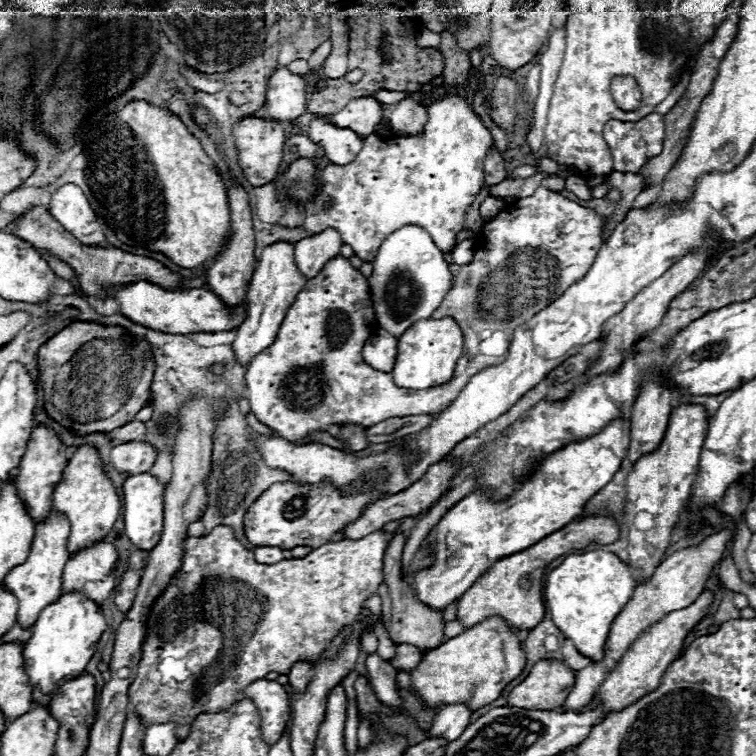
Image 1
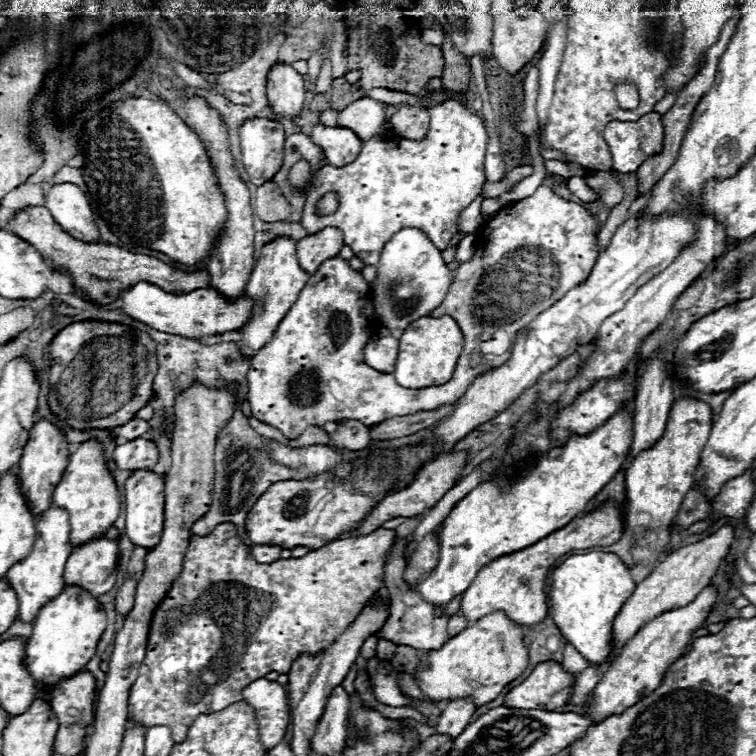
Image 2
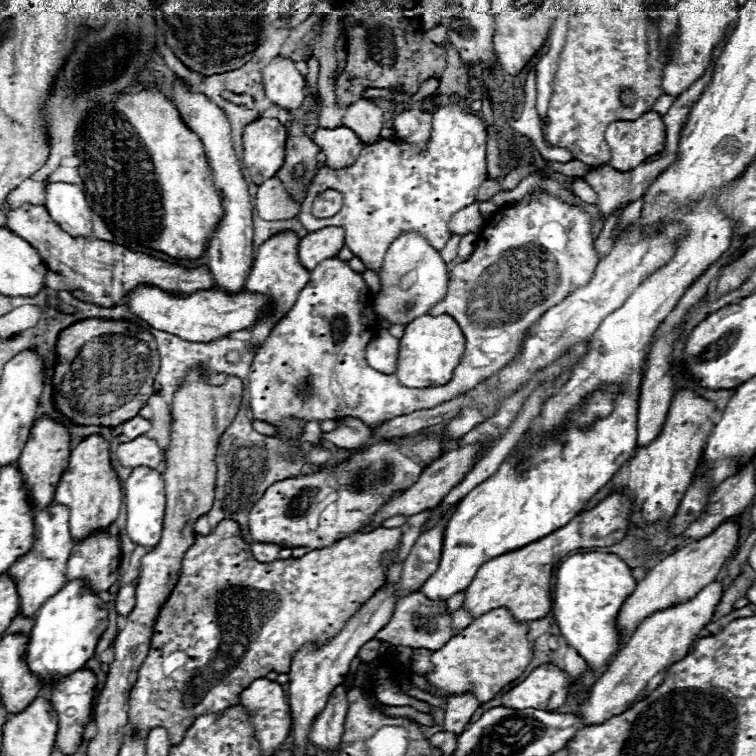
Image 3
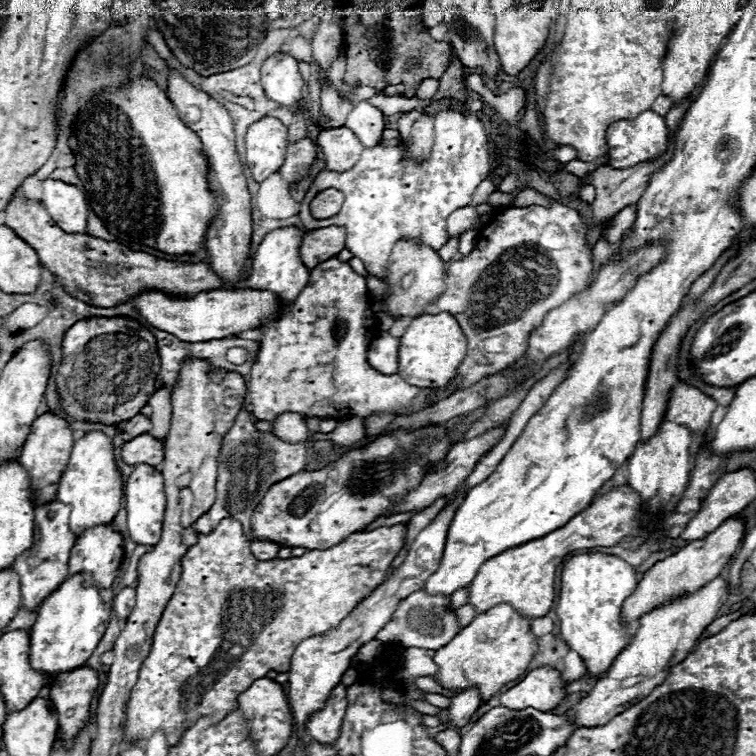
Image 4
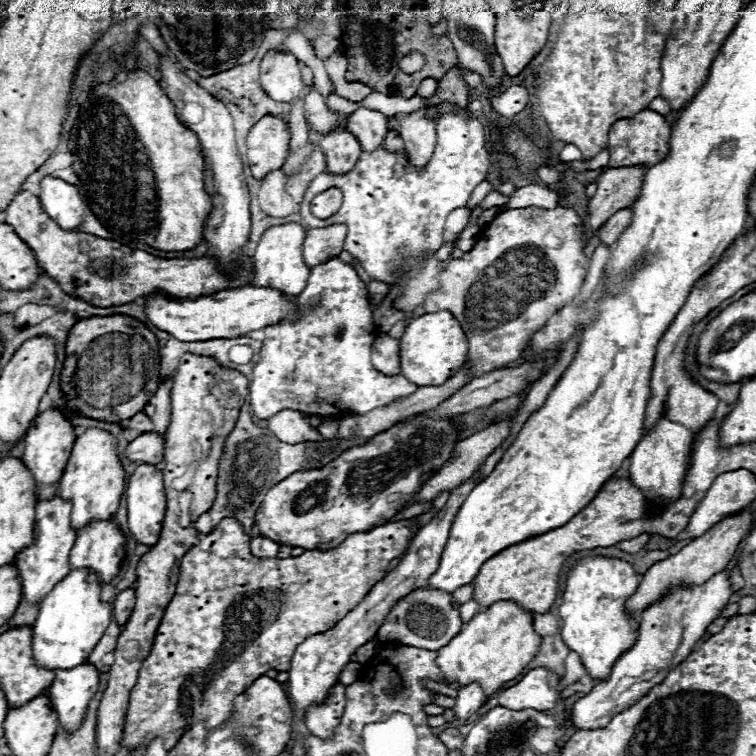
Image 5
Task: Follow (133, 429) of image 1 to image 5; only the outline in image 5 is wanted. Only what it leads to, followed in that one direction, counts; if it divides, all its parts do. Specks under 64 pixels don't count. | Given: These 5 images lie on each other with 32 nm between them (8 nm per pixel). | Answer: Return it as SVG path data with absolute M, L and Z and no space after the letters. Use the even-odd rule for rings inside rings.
M138 412L134 414L130 420L122 420L120 422L124 428L134 428L134 430L140 430L140 432L150 432L154 428L152 420L144 414L144 412Z

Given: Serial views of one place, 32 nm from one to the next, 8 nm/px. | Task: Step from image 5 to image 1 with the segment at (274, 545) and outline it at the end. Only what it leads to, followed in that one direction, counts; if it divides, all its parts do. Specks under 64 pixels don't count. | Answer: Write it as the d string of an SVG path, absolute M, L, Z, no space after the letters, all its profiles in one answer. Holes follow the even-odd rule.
M256 546L252 552L254 552L256 562L260 564L274 564L282 560L282 548L278 546Z

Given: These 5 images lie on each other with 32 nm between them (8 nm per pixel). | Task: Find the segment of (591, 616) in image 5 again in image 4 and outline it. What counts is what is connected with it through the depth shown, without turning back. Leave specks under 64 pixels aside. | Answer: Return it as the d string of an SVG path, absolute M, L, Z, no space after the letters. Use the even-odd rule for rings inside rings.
M580 554L564 564L556 604L560 636L578 652L588 674L594 678L602 678L610 670L614 656L618 656L618 652L622 652L634 638L630 626L622 620L622 604L636 586L638 578L634 568L616 556Z

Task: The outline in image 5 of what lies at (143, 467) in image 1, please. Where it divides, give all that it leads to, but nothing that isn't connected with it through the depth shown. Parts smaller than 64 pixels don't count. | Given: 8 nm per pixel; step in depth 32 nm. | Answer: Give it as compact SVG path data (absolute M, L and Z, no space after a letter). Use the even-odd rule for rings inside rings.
M146 432L128 444L124 454L130 460L142 460L146 464L160 464L164 460L164 438L160 434Z

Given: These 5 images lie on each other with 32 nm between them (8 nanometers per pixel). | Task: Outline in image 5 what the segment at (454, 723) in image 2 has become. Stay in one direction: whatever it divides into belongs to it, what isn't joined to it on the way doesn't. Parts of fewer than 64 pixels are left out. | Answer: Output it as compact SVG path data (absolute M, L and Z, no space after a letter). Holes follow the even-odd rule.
M470 682L468 686L462 686L458 690L456 708L454 708L454 714L458 716L460 724L464 724L484 702L486 702L486 696L478 682Z

